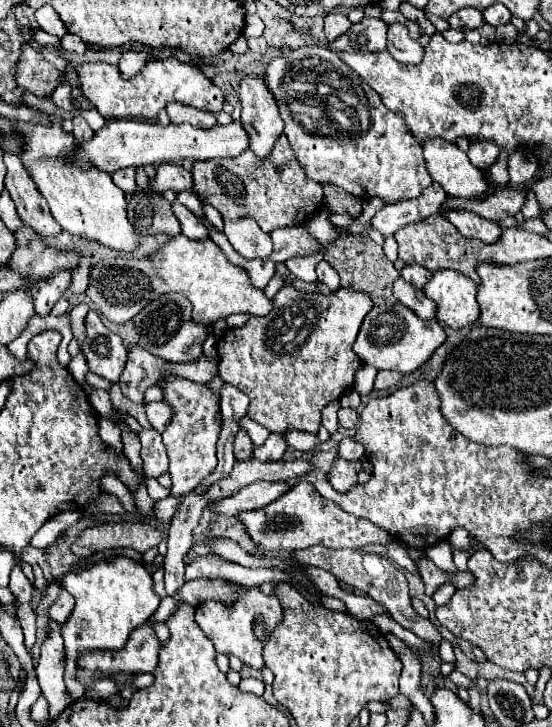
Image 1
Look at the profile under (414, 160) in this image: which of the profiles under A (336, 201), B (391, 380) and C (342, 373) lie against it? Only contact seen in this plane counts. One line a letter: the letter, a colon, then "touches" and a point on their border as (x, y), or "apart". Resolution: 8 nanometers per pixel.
A: touches (344, 190)
B: apart
C: apart

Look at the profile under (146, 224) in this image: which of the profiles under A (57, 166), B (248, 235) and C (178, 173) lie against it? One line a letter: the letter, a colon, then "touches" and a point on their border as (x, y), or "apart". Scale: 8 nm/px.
A: touches (129, 219)
B: apart
C: touches (155, 192)

